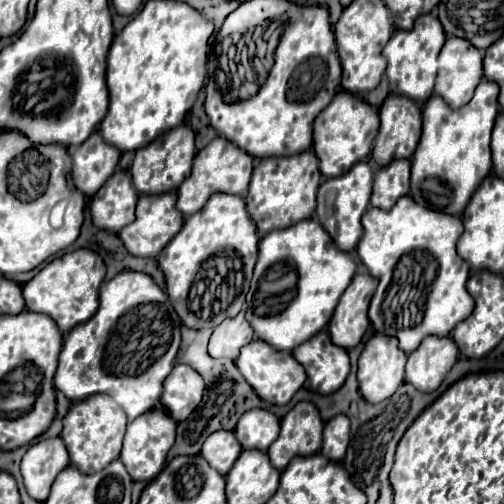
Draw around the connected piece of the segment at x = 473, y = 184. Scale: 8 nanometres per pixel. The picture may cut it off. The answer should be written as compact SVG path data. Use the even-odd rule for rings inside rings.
M481 80L473 100L453 110L443 98L431 96L423 110L423 136L411 158L411 198L429 210L459 216L467 208L475 188L487 178L493 168L491 160L491 130L499 114L499 86Z

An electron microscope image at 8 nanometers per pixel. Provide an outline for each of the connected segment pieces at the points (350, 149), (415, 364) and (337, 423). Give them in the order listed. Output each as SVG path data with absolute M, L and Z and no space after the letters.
M339 92L333 102L317 116L313 134L313 152L319 158L319 170L325 178L335 178L351 170L359 160L367 160L371 154L373 140L379 130L379 114L373 106L363 102L359 96Z
M427 336L421 346L409 354L405 382L419 392L435 392L459 358L455 342L447 338Z
M339 414L339 416L331 418L331 420L325 424L321 454L327 456L327 458L333 460L333 462L341 462L341 460L345 458L349 440L351 440L349 418L347 418L345 414Z

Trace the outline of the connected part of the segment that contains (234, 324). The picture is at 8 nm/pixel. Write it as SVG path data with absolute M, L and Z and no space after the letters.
M239 312L235 318L223 320L209 340L211 358L229 358L237 360L239 350L253 340L253 328L245 320L245 312Z

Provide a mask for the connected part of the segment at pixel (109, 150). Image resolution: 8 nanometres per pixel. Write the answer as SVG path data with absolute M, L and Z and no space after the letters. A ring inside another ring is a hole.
M99 132L91 134L81 146L73 150L73 168L71 178L75 188L91 198L105 182L111 172L115 172L121 152L107 144Z

